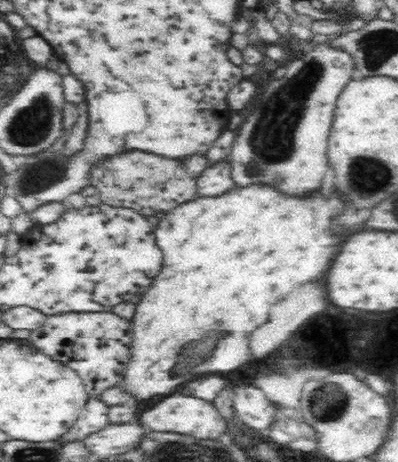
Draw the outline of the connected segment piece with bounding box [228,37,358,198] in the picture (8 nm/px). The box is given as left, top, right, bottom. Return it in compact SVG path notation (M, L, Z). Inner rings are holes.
M318 38L312 48L302 53L299 58L291 58L284 67L286 75L280 80L272 78L270 84L260 92L258 100L254 104L254 110L238 132L238 138L234 142L232 154L228 163L233 184L238 188L248 186L274 186L278 192L294 198L306 198L314 192L322 190L322 182L326 178L326 172L330 170L327 157L328 139L336 112L336 102L342 90L354 76L358 74L356 59L350 55L348 49L338 47L327 38Z

